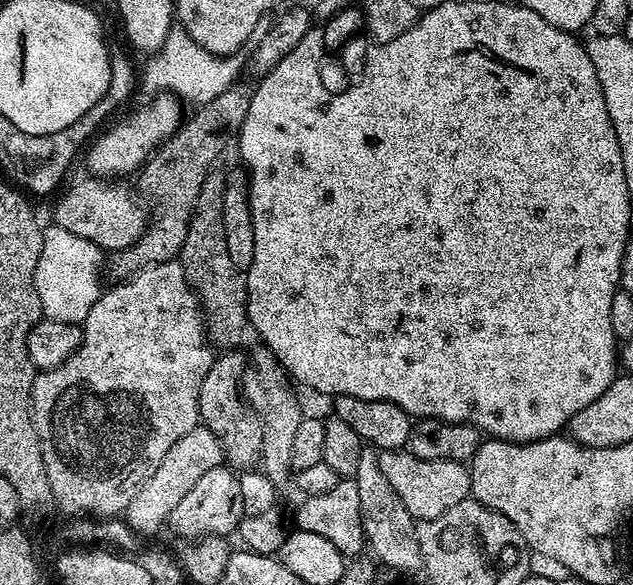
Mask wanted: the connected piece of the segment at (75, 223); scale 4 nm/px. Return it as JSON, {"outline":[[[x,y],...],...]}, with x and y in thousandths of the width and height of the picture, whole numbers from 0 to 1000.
{"outline":[[[136,303],[126,311],[115,313],[112,320],[107,316],[85,340],[88,342],[85,385],[115,397],[115,403],[128,403],[128,410],[153,417],[164,431],[202,427],[232,391],[234,361],[223,350],[218,337],[213,340],[197,320],[188,318],[194,315],[166,315],[164,306]]]}

